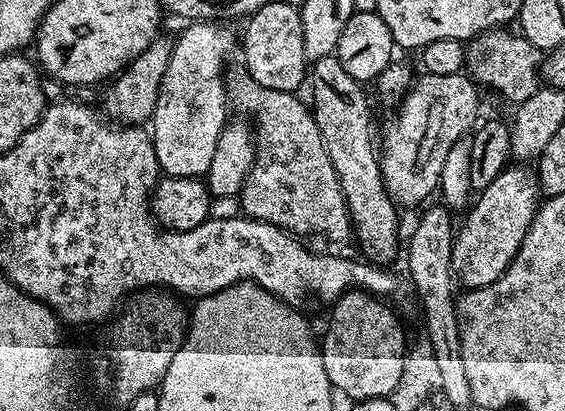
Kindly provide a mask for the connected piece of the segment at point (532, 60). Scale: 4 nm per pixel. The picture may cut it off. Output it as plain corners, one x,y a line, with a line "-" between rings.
504,27
488,29
467,42
466,73
477,86
493,89
517,106
542,88
542,50
519,32
508,31

